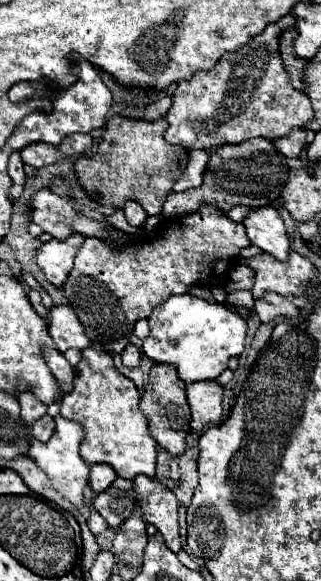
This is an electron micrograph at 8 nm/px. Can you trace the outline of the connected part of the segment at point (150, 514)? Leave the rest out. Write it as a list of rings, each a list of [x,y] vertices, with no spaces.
[[[137,476],[135,490],[137,490],[137,500],[141,502],[145,512],[145,520],[157,526],[157,530],[165,538],[165,544],[173,552],[179,552],[183,548],[183,542],[179,538],[179,522],[177,522],[179,502],[175,494],[157,478],[149,476]]]

